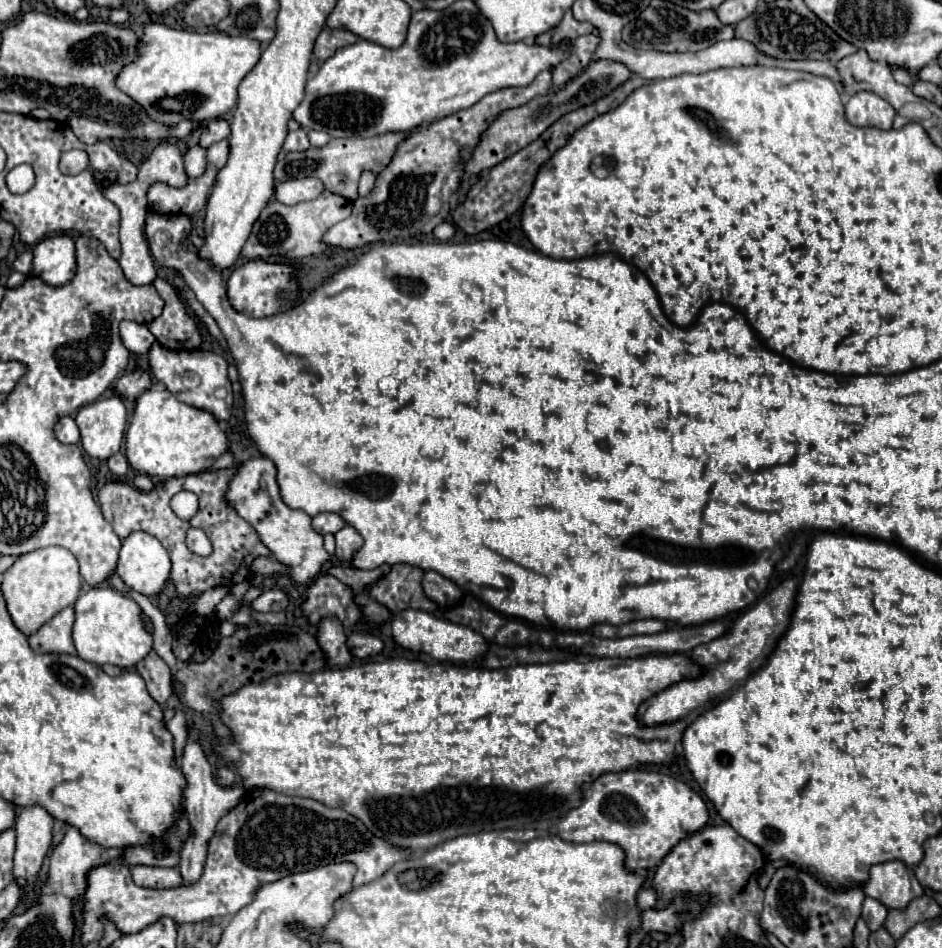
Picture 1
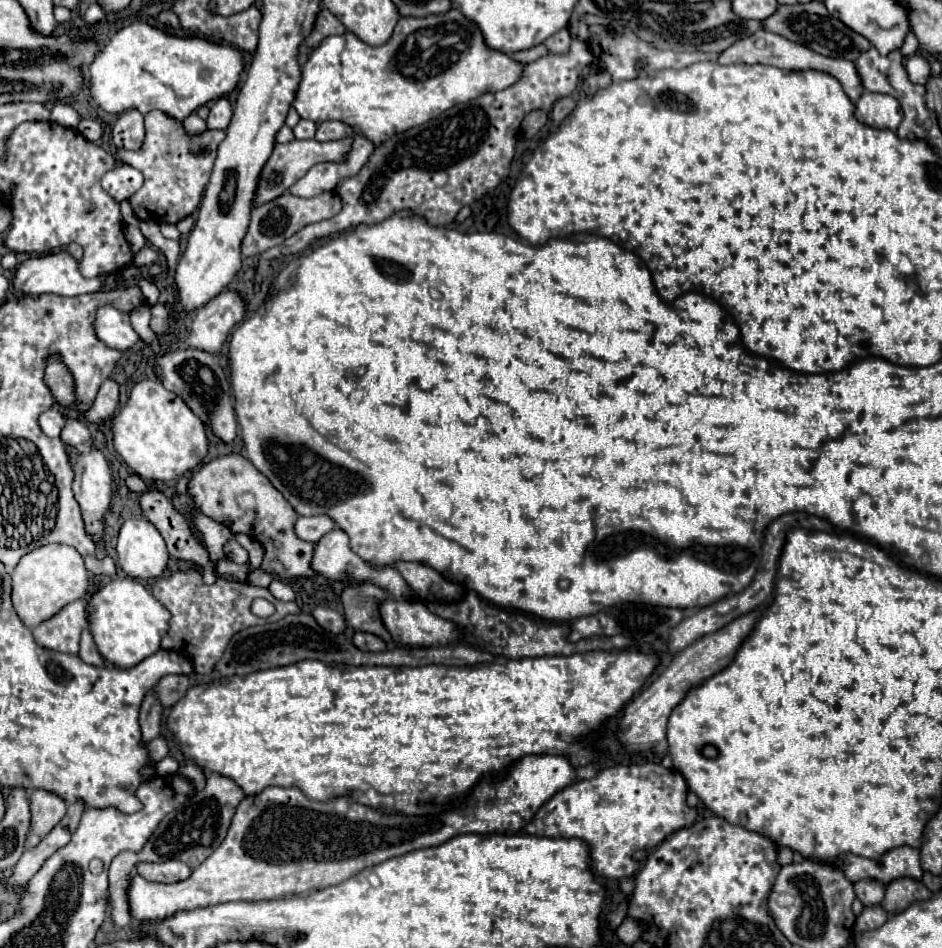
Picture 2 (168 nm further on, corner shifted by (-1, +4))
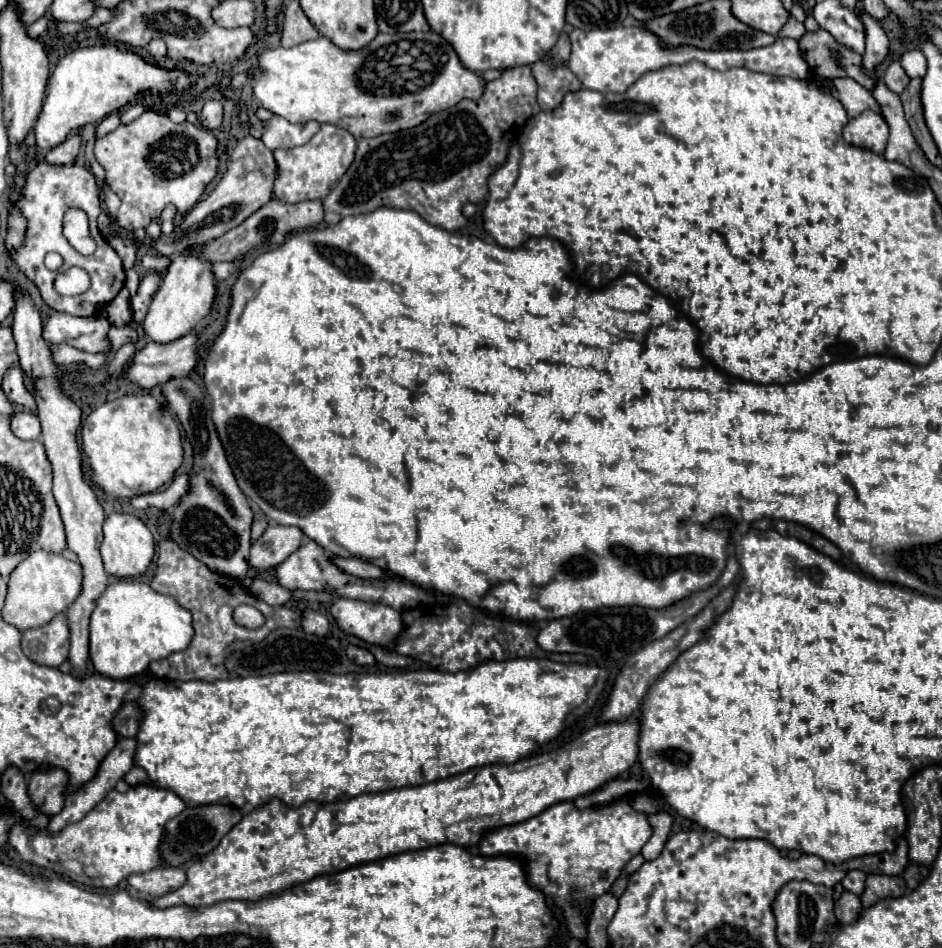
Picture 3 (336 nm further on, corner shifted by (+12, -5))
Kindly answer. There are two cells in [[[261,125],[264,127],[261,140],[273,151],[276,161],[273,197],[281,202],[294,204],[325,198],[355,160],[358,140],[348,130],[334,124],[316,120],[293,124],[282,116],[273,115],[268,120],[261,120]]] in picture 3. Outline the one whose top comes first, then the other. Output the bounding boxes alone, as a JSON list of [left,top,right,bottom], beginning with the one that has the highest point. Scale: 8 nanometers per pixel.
[[261,115,321,151],[273,123,357,204]]

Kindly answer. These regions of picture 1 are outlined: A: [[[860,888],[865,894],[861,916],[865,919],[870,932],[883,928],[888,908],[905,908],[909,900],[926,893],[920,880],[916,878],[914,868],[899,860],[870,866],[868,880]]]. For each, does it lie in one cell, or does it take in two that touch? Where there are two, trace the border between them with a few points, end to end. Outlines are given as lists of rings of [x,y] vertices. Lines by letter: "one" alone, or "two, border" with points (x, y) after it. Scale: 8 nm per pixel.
A: two, border (865, 896), (871, 896), (879, 900), (887, 908)

